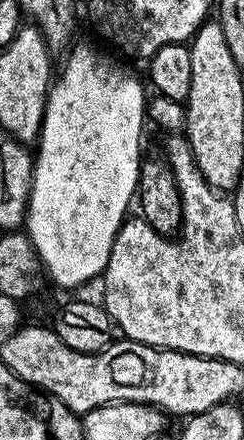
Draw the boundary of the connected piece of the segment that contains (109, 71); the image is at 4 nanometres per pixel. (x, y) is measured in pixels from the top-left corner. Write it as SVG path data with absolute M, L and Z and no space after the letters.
M78 43L72 44L70 46L69 52L66 54L67 62L63 65L63 70L58 70L57 76L54 78L53 84L47 95L47 109L43 112L43 128L39 130L39 140L37 142L37 152L34 154L33 160L35 163L35 174L33 175L33 179L31 180L31 198L29 199L29 203L27 204L27 215L25 218L25 232L27 238L33 243L33 247L37 251L37 255L39 256L39 262L43 264L44 274L48 278L51 277L56 281L57 284L60 285L63 289L75 289L78 285L83 285L86 281L91 281L100 276L102 274L103 268L107 266L109 263L109 251L113 251L113 239L118 233L118 229L122 227L125 218L128 216L129 211L127 208L132 208L133 198L136 196L138 187L139 187L139 167L141 164L141 156L139 157L139 144L143 141L143 121L145 122L145 103L143 105L143 85L138 81L137 78L134 77L133 74L130 73L129 70L126 69L125 66L122 65L119 61L114 61L113 58L110 57L107 53L102 53L99 49L94 49L91 45L78 45Z

